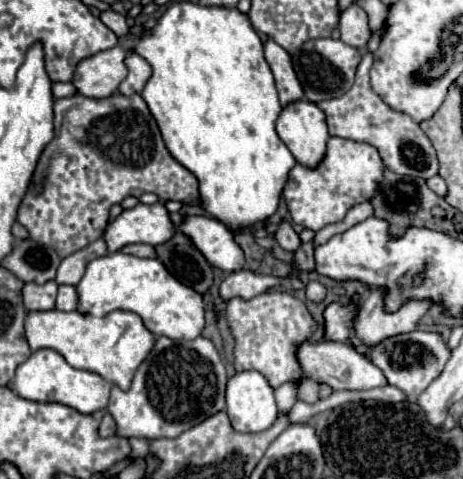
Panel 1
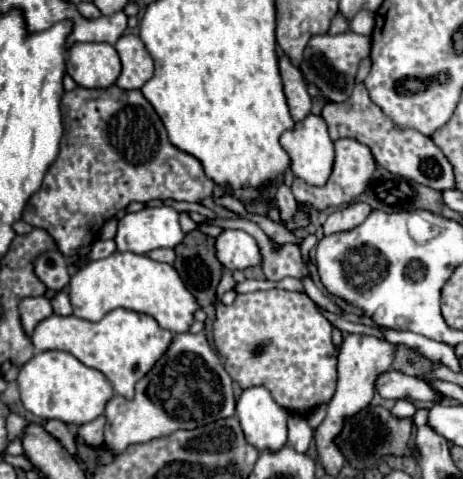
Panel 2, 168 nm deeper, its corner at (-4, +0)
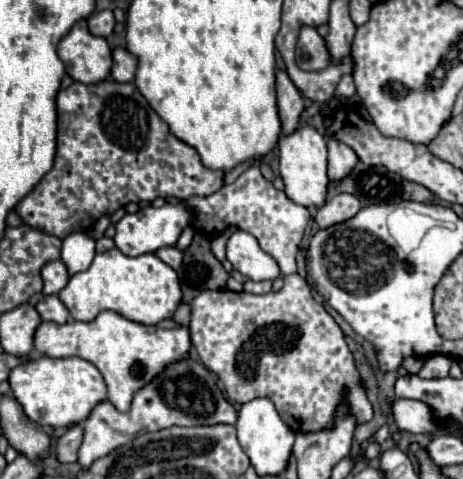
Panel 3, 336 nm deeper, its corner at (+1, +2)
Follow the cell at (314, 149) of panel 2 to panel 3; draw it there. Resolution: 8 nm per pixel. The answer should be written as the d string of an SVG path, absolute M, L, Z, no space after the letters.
M301 126L279 138L279 174L285 182L285 194L301 206L321 206L325 202L327 178L327 144L315 126Z

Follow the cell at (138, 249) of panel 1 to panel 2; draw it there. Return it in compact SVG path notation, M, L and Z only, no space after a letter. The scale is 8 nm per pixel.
M158 248L158 250L148 252L148 256L150 256L152 260L166 262L166 264L174 264L174 260L176 260L176 254L174 254L174 250L172 250L172 248Z

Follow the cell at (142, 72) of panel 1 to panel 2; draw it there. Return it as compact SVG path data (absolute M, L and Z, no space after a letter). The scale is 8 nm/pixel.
M126 34L118 40L116 50L122 60L122 74L116 80L116 86L124 90L134 90L142 88L146 80L152 78L154 72L154 62L148 56L144 44L140 44L138 36Z

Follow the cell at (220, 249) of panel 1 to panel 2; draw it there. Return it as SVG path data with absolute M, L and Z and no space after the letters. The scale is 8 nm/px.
M224 230L216 238L216 254L228 270L246 270L262 264L258 242L244 230Z

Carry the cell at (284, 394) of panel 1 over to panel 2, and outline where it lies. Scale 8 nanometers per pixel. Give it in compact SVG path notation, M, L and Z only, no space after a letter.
M290 414L290 418L288 418L288 444L296 452L304 454L308 450L310 442L312 442L312 428L308 426L306 418Z

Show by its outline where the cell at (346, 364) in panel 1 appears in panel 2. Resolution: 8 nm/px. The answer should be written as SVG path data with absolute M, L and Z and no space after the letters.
M384 372L380 380L376 382L376 390L382 398L408 398L408 400L440 400L442 394L436 392L426 380L420 380L416 376L404 376L400 372Z

